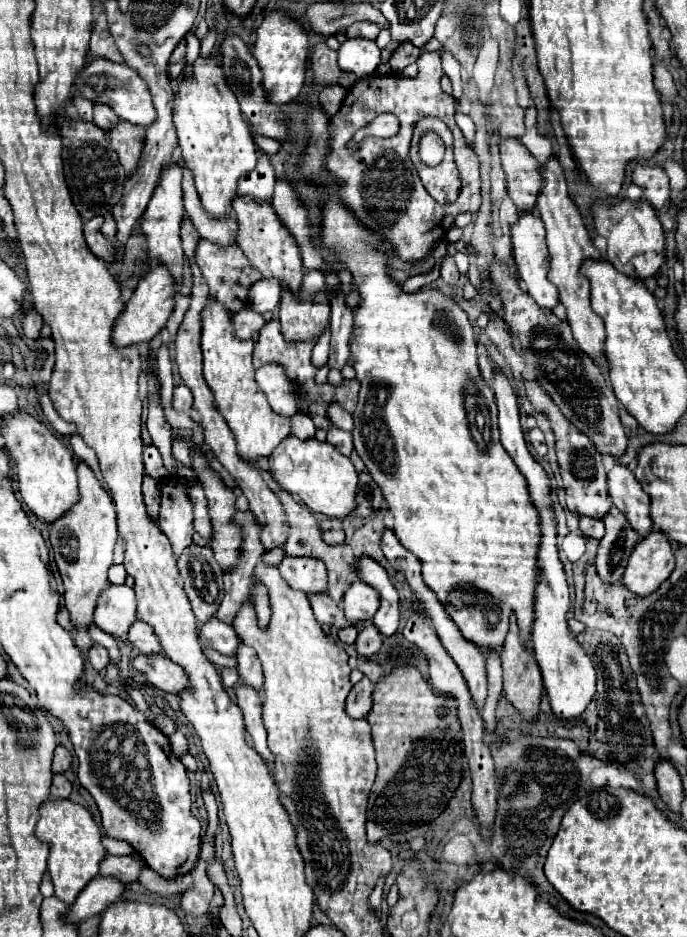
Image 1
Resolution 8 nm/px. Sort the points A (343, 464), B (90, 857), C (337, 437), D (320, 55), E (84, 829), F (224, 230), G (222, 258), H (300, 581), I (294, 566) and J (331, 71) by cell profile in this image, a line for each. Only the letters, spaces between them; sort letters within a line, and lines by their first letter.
A
B E
C
D J
F
G
H I

